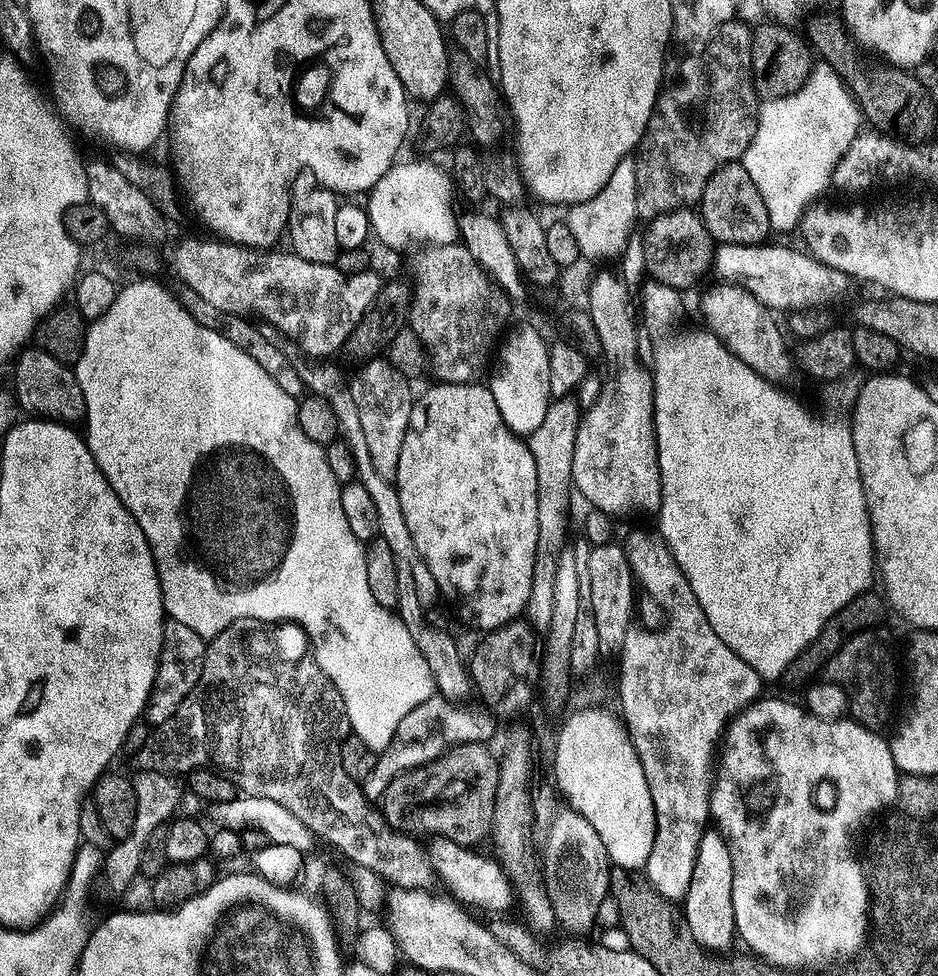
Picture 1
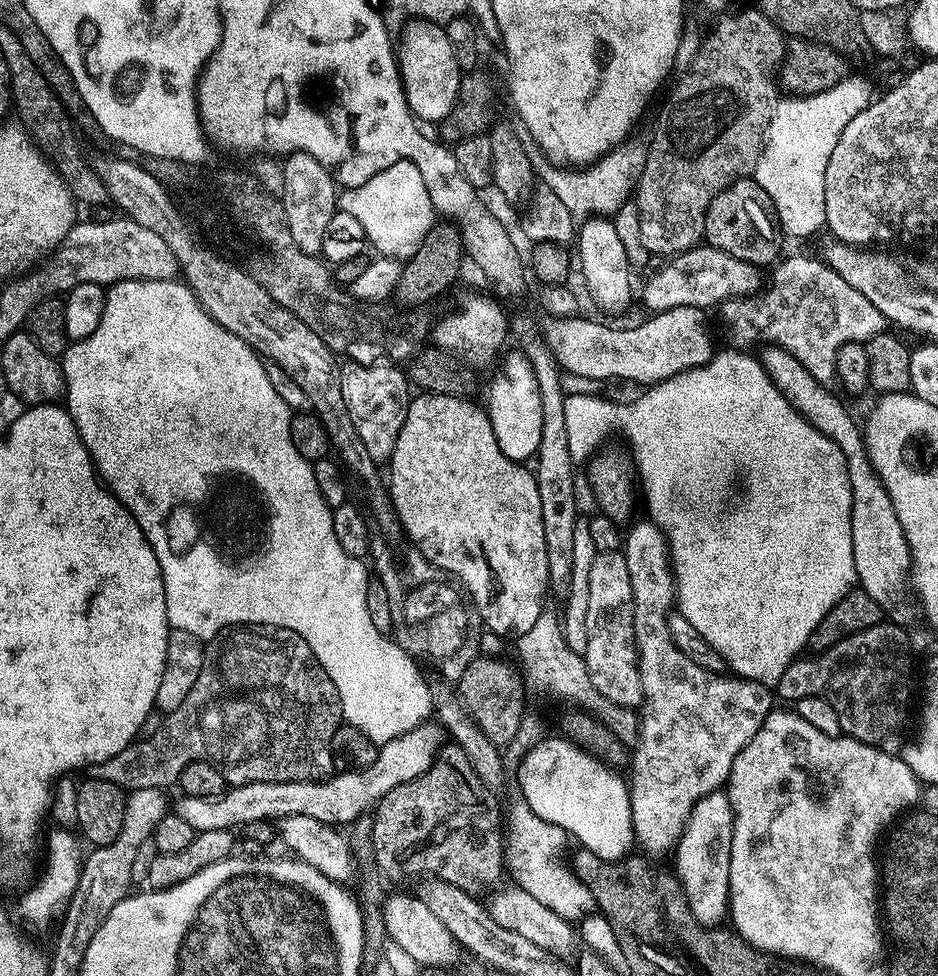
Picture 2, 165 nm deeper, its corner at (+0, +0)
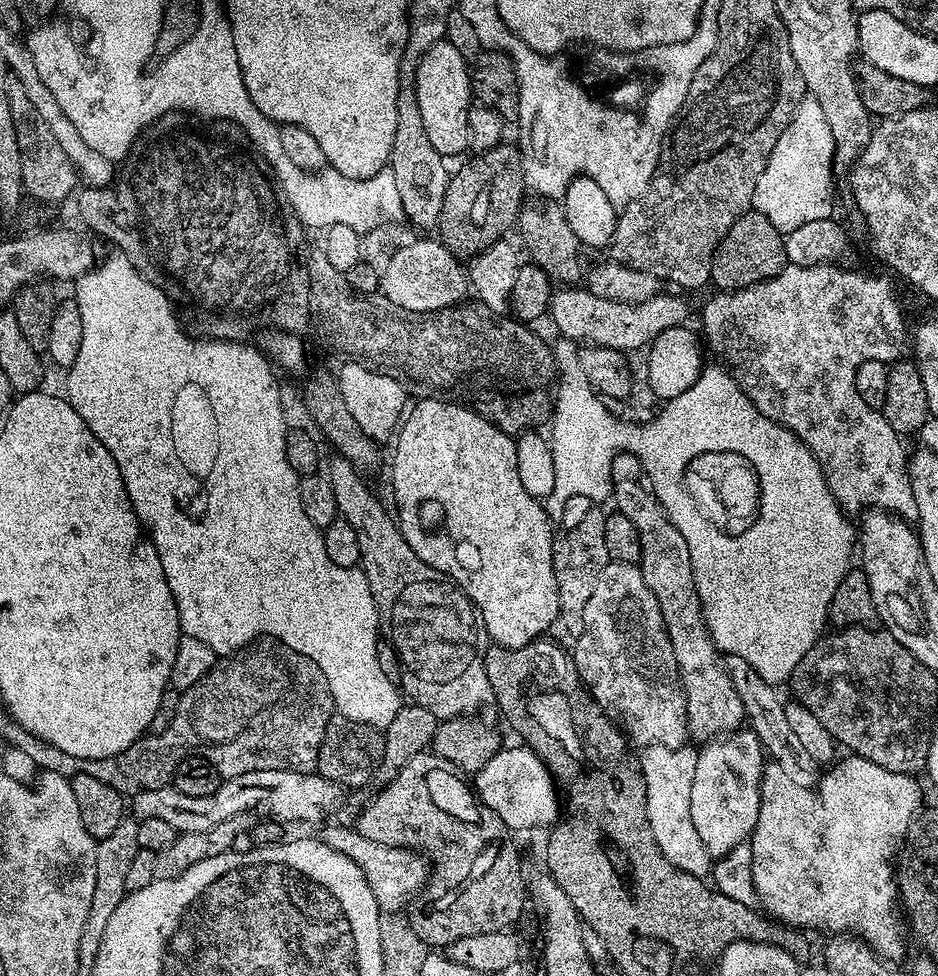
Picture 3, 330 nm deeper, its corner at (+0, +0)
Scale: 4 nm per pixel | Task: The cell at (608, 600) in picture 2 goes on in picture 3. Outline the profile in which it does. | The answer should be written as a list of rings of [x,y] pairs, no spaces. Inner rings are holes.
[[[609,562],[598,577],[594,594],[590,594],[590,602],[586,602],[584,633],[574,640],[574,663],[580,681],[584,683],[596,705],[633,745],[661,744],[679,750],[685,747],[690,736],[688,711],[684,689],[680,687],[680,667],[676,664],[670,638],[663,630],[658,630],[663,623],[662,614],[656,608],[654,594],[643,581],[639,567]]]

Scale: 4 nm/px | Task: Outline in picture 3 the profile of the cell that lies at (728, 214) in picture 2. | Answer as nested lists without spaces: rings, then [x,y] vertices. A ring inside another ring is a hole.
[[[749,210],[743,212],[730,226],[726,238],[712,255],[713,285],[722,292],[734,292],[737,288],[745,288],[777,276],[781,268],[785,267],[784,236],[770,226],[770,222],[761,212]]]

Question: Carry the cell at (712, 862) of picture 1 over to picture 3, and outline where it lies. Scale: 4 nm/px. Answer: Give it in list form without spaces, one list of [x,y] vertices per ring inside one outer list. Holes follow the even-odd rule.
[[[744,726],[707,741],[697,751],[694,782],[690,786],[690,818],[709,857],[722,857],[751,837],[758,822],[760,781],[766,772],[764,760],[766,753],[763,745]]]

